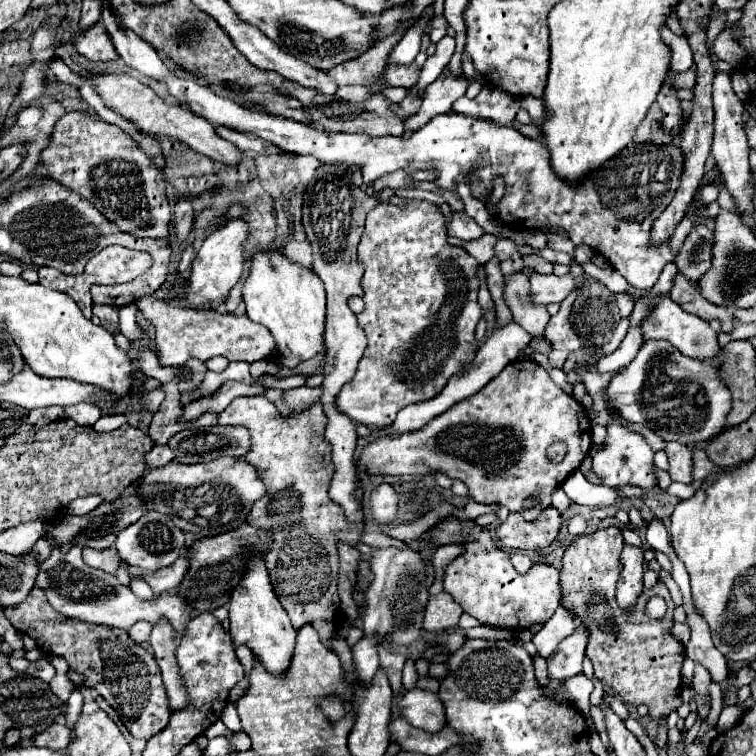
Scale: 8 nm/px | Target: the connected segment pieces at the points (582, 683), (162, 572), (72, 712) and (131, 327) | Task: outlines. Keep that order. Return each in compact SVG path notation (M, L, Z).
M580 673L580 675L576 675L574 679L568 679L564 685L566 685L566 689L570 691L570 695L572 695L576 707L582 709L582 711L588 715L588 713L590 713L590 701L588 701L588 699L590 699L590 693L594 691L594 681Z
M182 555L170 567L152 571L152 575L142 575L154 593L162 593L166 589L176 589L180 579L184 579L184 571L188 571L188 555Z
M76 689L76 691L70 695L70 699L68 699L68 705L66 705L66 707L68 707L68 709L66 709L66 723L68 723L68 727L70 727L70 729L74 729L74 725L76 725L78 717L80 717L82 703L84 703L84 699L82 699L80 691Z
M134 303L126 305L126 307L120 307L120 331L122 335L128 339L128 341L140 341L144 335L142 335L142 329L138 327L136 323L136 315L138 315L138 309Z

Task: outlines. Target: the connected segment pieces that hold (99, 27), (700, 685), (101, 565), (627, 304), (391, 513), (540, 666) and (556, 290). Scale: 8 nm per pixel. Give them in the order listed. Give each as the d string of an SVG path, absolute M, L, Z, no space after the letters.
M102 23L88 27L88 31L72 33L72 43L74 43L74 47L78 49L80 55L84 55L92 61L116 59L116 49L114 49L110 35L106 33Z
M696 665L696 669L694 669L692 687L694 687L694 691L696 691L700 697L708 695L708 687L710 687L710 675L708 675L708 669L704 669L702 665Z
M90 549L88 553L82 551L82 557L88 565L96 567L96 569L102 569L106 573L116 573L118 569L118 553L116 549L106 549L106 551L96 551L96 549Z
M617 293L616 302L620 311L621 318L627 318L635 305L635 299L627 293Z
M382 483L380 487L372 491L370 505L372 505L372 515L376 517L376 521L382 527L388 527L398 511L398 495L388 483Z
M536 655L534 657L534 669L536 669L536 679L540 681L542 687L548 687L548 679L546 679L546 659Z
M532 273L530 275L530 285L532 285L532 297L536 303L540 305L548 305L548 303L562 303L574 289L584 287L586 277L572 277L572 275L564 275L558 277L554 273L550 275L540 275L540 273Z

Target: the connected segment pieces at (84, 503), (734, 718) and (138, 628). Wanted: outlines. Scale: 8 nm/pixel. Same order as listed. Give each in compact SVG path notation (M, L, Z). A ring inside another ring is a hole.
M90 495L90 497L74 499L74 501L68 505L66 513L68 513L68 515L84 515L84 513L90 513L90 511L96 509L102 501L104 501L104 499L102 499L100 495Z
M736 705L724 707L724 709L722 709L722 715L720 715L720 719L718 719L718 727L716 727L718 733L732 729L732 727L740 721L740 717L742 717L742 707L736 707Z
M140 621L140 623L136 623L134 627L128 629L128 635L130 635L136 643L148 641L148 635L150 635L150 633L152 633L152 625L150 625L150 623L144 623L144 621Z

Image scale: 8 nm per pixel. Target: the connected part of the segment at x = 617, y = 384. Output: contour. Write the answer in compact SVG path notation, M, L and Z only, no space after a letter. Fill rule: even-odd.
M650 339L640 347L636 359L612 377L608 397L626 421L644 425L664 441L678 441L684 445L708 443L728 429L726 415L732 407L732 395L718 377L718 371L706 361L684 357L676 347L664 343L664 339ZM672 397L676 397L676 409L656 409L658 403Z

